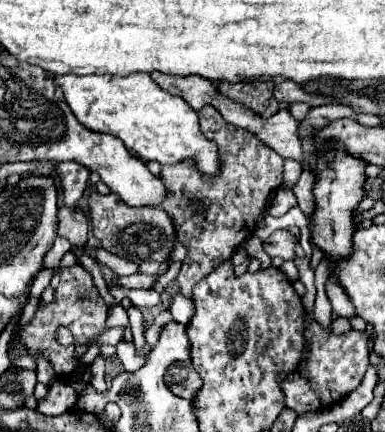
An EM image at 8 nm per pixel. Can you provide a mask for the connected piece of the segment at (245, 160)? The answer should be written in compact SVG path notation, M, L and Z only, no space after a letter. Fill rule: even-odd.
M204 105L204 109L198 111L198 117L200 117L200 131L218 145L218 157L220 157L220 171L216 175L204 175L196 169L194 161L178 161L178 163L172 163L172 165L164 165L162 167L162 177L164 177L164 183L168 185L168 201L164 201L164 211L170 213L170 217L174 219L176 223L176 235L178 235L178 241L184 243L184 247L188 249L188 255L186 259L182 261L182 269L178 273L178 285L180 285L180 291L186 295L186 297L192 297L192 287L194 283L198 283L202 277L206 277L216 265L220 265L224 259L230 259L232 253L236 251L238 245L242 245L248 237L254 235L254 229L256 229L256 223L258 219L262 217L262 213L266 211L268 207L268 201L270 201L270 195L282 185L282 157L268 145L264 145L256 133L250 133L246 129L240 129L236 125L230 125L228 121L224 121L220 117L220 111L218 109L212 109L212 105ZM192 201L198 201L200 205L206 207L206 215L192 215L190 217L190 203Z

